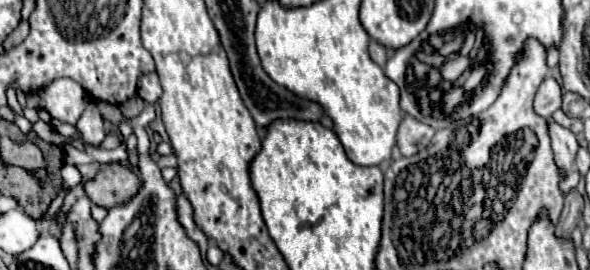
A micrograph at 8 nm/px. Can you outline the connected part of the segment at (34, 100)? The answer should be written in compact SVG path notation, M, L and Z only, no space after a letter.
M57 78L55 82L43 86L43 90L29 90L25 98L29 108L41 106L53 118L59 118L61 122L67 122L71 126L77 124L89 102L83 86L79 86L79 82L71 78Z

